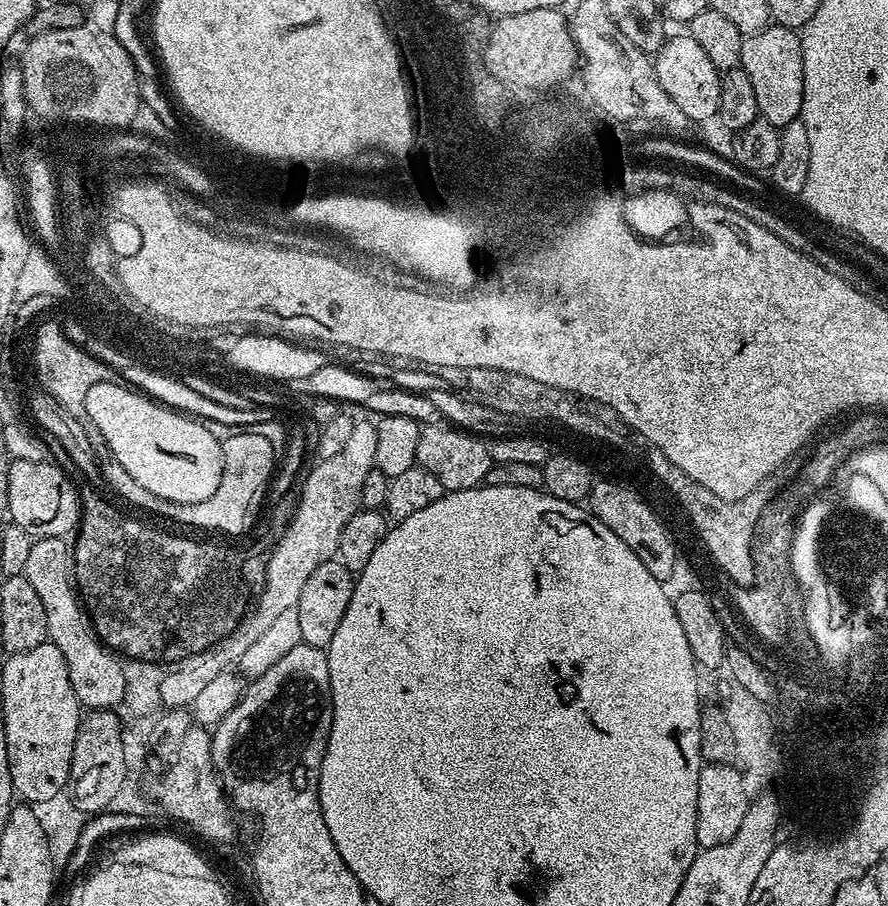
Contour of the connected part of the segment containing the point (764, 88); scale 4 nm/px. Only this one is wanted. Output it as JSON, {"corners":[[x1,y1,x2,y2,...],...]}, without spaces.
{"corners":[[772,22,761,32,745,36,739,67,746,70,746,75,754,86,754,95,758,97,758,110,763,120,781,129,785,124,800,119,804,93,804,67,799,31,783,28,780,24]]}

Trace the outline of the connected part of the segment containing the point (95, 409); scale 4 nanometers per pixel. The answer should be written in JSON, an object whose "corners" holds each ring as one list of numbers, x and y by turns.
{"corners":[[111,379,99,380,86,394,86,414,90,414,92,424,98,426,102,438,108,444,111,456,118,458,122,466,126,466,130,478,146,486,150,494,158,494,158,498,166,498,170,502,189,504,202,502,218,490,218,482,222,482,223,450,221,441,211,432,207,423,181,414,151,398,133,390,123,388,120,384,111,384]]}

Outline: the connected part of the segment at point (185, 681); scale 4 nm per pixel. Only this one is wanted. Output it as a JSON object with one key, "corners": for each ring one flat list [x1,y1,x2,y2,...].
{"corners":[[357,419,347,441,344,452,328,460,327,464,321,464,320,468,313,472,312,478,308,481,308,487,300,490,300,501,296,507,296,513,292,515,292,521,288,523,288,527,284,529,272,548,272,553,268,555,266,582,262,586,262,594,256,599,248,615,241,620,235,630,226,634,226,638,214,642,214,646,198,654,190,654,190,658,177,660,174,666,167,669,168,677,159,681,160,696,165,709,188,708,194,704,196,697,205,685,209,684,209,681,212,681,218,674,233,671,239,665,242,654,250,650,250,645,258,642,258,638,262,638,262,634,266,634,266,630,274,626,274,622,285,610,296,607,298,594,302,594,302,586,306,586,306,578,310,578,310,574,314,574,314,570,318,570,322,562,333,559,337,555,338,542,342,538,342,526,346,526,346,522,350,522,350,518,354,518,354,514,360,511,362,482,366,482,366,474,370,474,370,470,376,467,374,449,378,446,378,430,375,423,371,419,369,421]]}

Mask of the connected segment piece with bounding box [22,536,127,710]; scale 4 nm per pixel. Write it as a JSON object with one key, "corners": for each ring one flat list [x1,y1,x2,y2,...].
{"corners":[[42,536,33,539,30,546,30,555,22,573,34,586,38,598,42,598,42,610,46,610,46,630,48,640,58,650,62,650,62,658,66,658,66,666,70,674,70,686,74,686,74,694,78,702,88,710,112,710,123,701,127,678,125,676,125,665,121,657,108,647,105,641,101,640,92,626,92,617,88,615,76,586,74,565,72,562,72,548,69,541,62,536]]}

